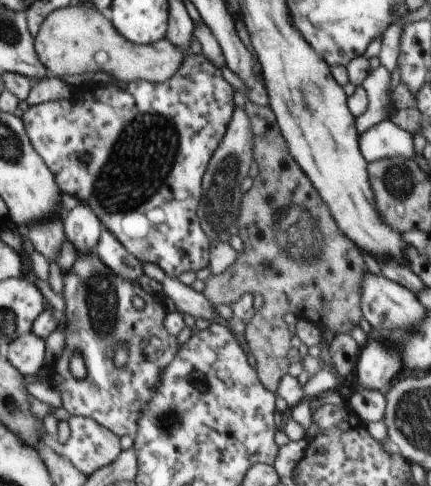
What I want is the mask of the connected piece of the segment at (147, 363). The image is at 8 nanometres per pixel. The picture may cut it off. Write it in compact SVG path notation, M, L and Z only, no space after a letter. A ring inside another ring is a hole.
M94 253L87 256L78 256L77 262L73 268L69 271L68 274L63 275L64 281L64 293L62 294L66 302L66 311L64 313L65 317L65 336L66 336L66 347L61 353L58 361L51 366L51 376L50 382L58 391L61 392L61 400L64 409L69 411L71 416L84 416L85 418L90 418L107 427L109 430L112 430L119 438L126 437L129 435L134 437L137 433L137 427L140 426L141 413L149 407L149 403L155 394L155 391L161 383L161 375L164 374L165 369L173 362L173 359L176 358L177 353L182 349L182 343L178 341L178 338L175 335L172 335L169 330L165 327L165 319L168 317L168 311L165 306L154 299L154 295L147 293L139 284L139 282L131 282L130 280L122 279L118 274L114 273L109 267L106 267L105 263L102 263L100 257L96 256ZM125 344L127 347L127 352L129 353L129 359L132 359L132 371L124 371L123 369L117 368L113 362L113 356L115 351L119 346ZM72 355L80 355L84 365L86 366L87 373L86 376L82 379L74 378L74 375L70 372L68 364Z

